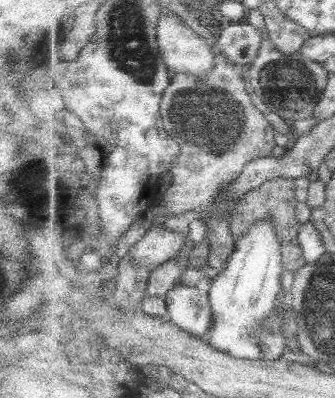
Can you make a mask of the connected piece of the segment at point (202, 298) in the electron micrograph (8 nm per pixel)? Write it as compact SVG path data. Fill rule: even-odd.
M203 285L175 286L164 296L167 302L167 317L187 332L211 343L211 329L215 316L210 291Z

